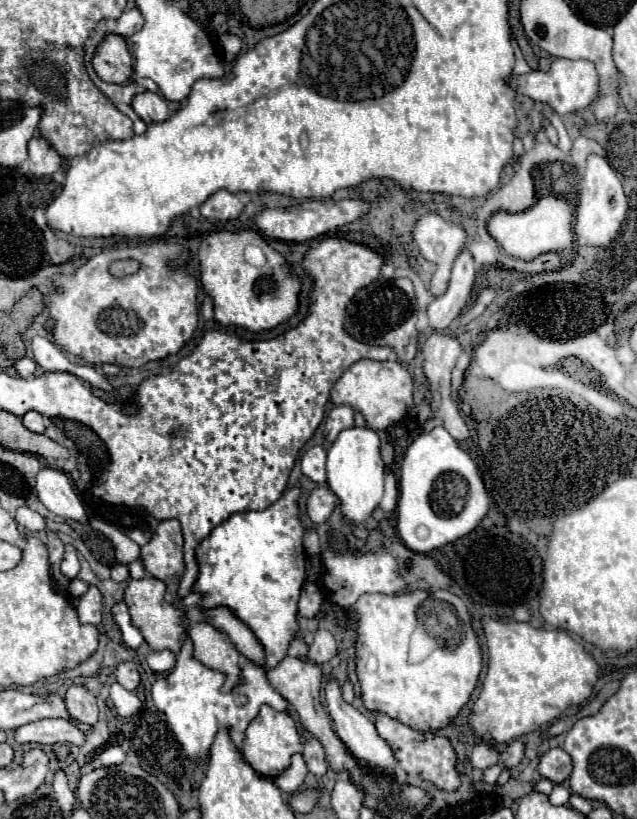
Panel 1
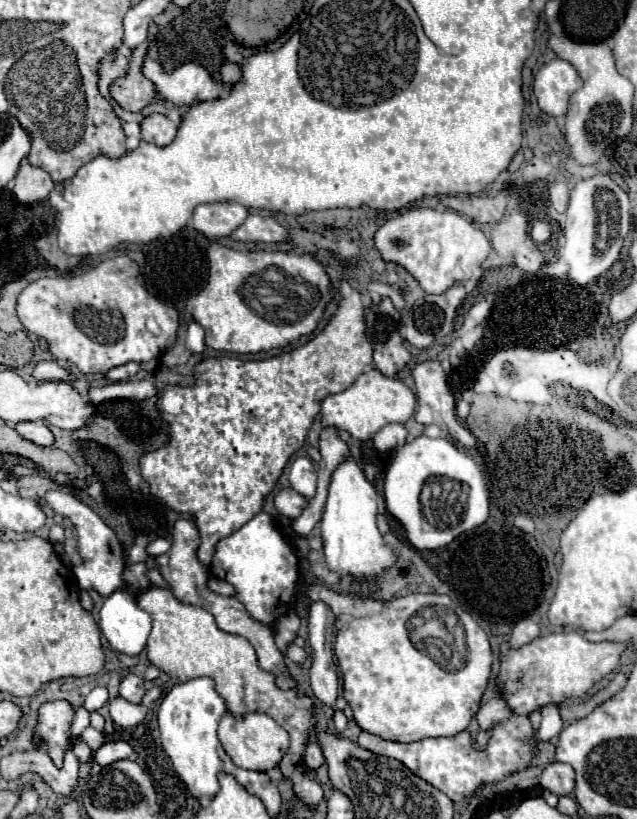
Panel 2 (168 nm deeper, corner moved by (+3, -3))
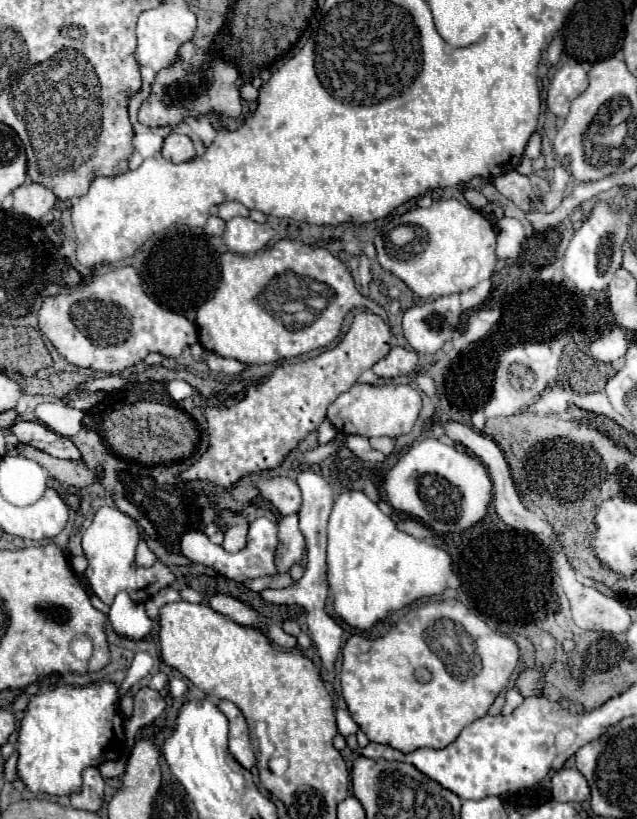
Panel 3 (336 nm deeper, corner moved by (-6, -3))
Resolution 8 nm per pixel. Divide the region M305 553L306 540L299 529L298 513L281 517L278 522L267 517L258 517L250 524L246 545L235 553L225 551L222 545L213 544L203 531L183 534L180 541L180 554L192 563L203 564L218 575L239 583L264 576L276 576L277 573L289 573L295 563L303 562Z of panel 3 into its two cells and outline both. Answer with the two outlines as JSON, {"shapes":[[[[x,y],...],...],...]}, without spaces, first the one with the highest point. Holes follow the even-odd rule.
{"shapes":[[[[298,513],[279,518],[279,545],[275,565],[279,574],[289,573],[295,563],[303,562],[306,553],[306,540],[298,524]]],[[[258,517],[251,522],[246,545],[239,552],[227,552],[222,545],[213,544],[203,531],[193,531],[183,534],[180,541],[180,554],[186,556],[192,563],[198,562],[205,567],[207,566],[222,577],[244,583],[264,576],[277,575],[275,557],[279,543],[278,523],[267,517]]]]}

